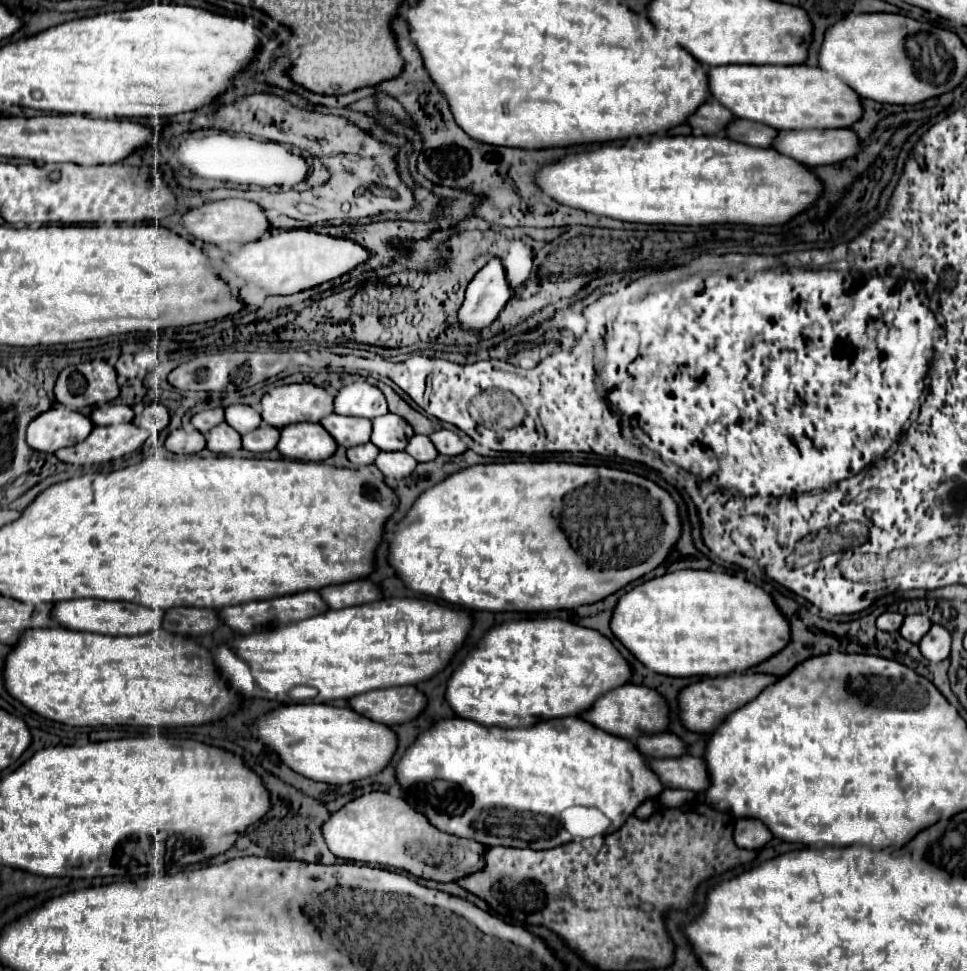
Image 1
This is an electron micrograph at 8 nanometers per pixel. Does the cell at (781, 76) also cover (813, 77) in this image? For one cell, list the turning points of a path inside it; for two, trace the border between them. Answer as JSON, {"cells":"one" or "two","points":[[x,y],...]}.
{"cells":"one","points":[[797,79]]}

